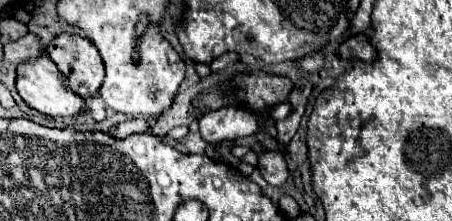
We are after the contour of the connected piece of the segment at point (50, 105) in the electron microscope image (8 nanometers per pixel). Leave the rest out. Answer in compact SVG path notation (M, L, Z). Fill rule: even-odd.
M48 55L28 59L28 61L18 65L18 69L16 69L16 89L18 89L18 95L26 101L28 107L32 107L32 109L36 109L44 115L74 117L84 109L84 101L68 87L66 77L58 71L56 63Z

